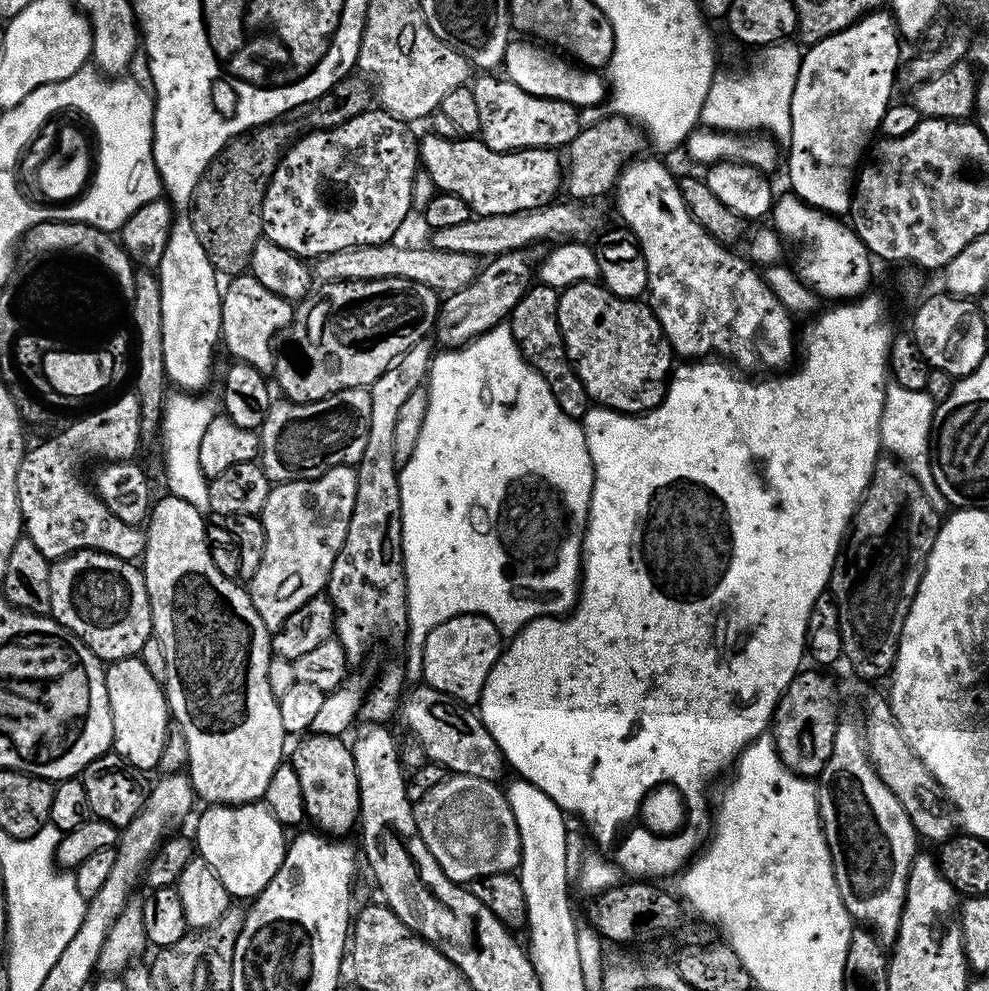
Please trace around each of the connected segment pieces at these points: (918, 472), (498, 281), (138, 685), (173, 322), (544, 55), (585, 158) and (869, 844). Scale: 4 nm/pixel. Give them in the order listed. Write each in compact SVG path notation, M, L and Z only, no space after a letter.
M895 382L889 383L882 392L880 442L895 459L907 464L914 478L918 478L930 502L940 510L945 507L946 501L942 490L938 490L938 482L934 482L934 470L931 469L932 418L938 404L928 395L927 391L906 390L906 386L900 386Z
M505 254L503 256L493 257L487 264L489 264L485 269L484 267L476 274L474 277L474 280L471 282L471 284L467 287L465 287L462 290L457 291L456 293L451 293L441 305L439 314L437 316L437 320L435 322L434 327L434 336L437 340L437 343L439 342L442 344L441 347L444 348L453 348L453 347L463 347L465 344L469 342L471 339L476 339L477 336L480 336L484 332L488 332L490 329L497 327L498 325L501 325L505 320L506 315L509 314L510 309L512 309L520 300L520 298L523 296L524 292L528 288L528 284L530 282L530 276L528 274L528 268L526 266L526 260L523 257L522 254Z
M139 655L128 656L124 660L113 660L104 669L103 695L108 700L108 712L112 715L110 727L112 730L112 748L115 755L121 756L135 768L149 770L160 760L164 747L168 744L168 724L170 728L170 713L168 700L164 697L164 685L146 670L143 659Z
M180 214L173 222L172 229L167 229L158 265L162 290L162 354L166 374L177 389L196 394L199 388L207 386L212 376L212 355L216 352L216 344L218 348L222 340L222 288L216 285L217 270L210 258L206 258L206 250L202 250L198 234L194 234L191 215Z
M528 38L509 39L504 51L502 72L514 82L514 86L526 90L526 94L570 102L577 110L599 105L606 96L606 80L599 71L581 66Z
M607 115L601 121L587 127L583 127L572 139L566 148L566 171L564 174L564 190L568 192L571 199L581 202L586 198L596 198L606 192L611 193L615 187L620 170L630 159L637 157L646 145L643 131L630 120L621 116Z
M837 723L834 750L815 785L838 894L857 925L873 932L881 944L891 946L896 942L912 859L918 854L918 837L898 798L886 790L872 769L857 725Z

